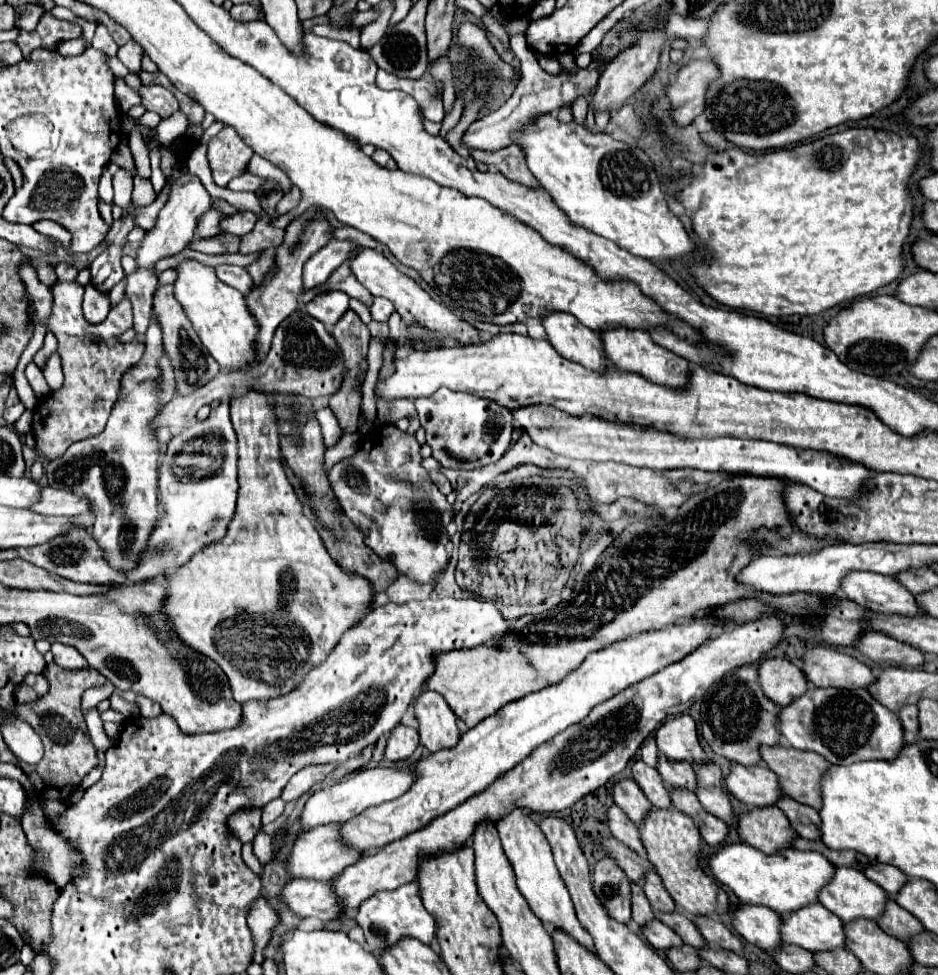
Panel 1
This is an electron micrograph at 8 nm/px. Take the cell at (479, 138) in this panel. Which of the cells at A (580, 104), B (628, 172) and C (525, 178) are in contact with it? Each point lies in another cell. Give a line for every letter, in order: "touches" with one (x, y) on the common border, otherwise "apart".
A: touches (579, 96)
B: touches (527, 124)
C: touches (491, 150)

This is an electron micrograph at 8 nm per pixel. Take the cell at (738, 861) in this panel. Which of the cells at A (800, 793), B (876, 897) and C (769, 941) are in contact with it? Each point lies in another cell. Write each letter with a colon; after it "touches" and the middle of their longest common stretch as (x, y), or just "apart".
A: apart
B: touches (825, 884)
C: touches (763, 907)

